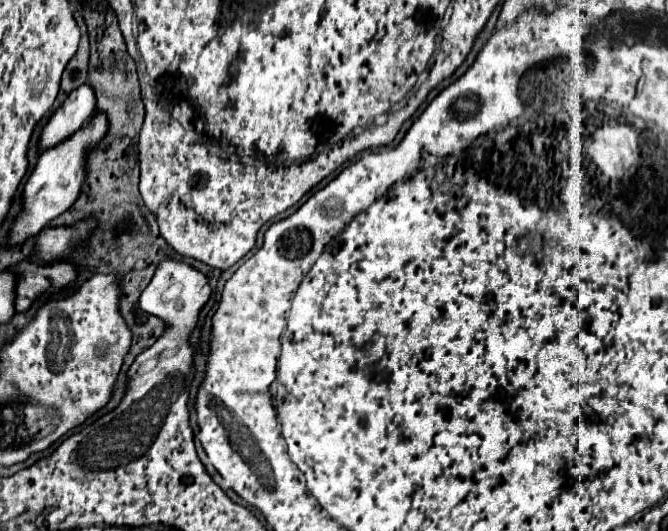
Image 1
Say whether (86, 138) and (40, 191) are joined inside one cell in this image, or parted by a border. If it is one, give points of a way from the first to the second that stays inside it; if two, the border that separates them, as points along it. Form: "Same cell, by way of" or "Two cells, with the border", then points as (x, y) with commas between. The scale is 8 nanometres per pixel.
Same cell, by way of (62, 164), (44, 192)

